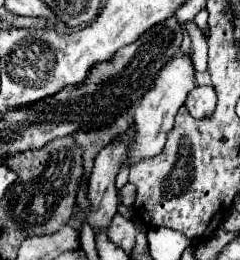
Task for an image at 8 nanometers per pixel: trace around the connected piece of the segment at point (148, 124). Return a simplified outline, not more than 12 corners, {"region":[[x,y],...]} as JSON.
{"region":[[175,55],[135,107],[129,163],[161,153],[195,65]]}

